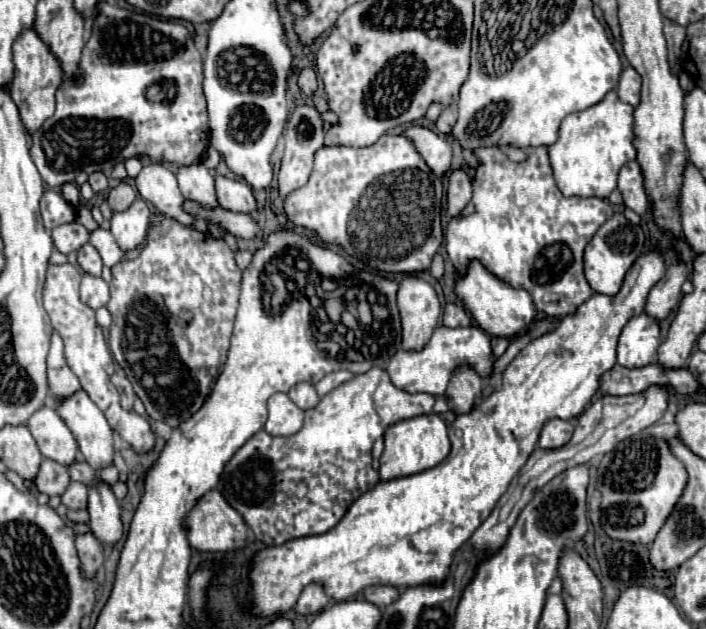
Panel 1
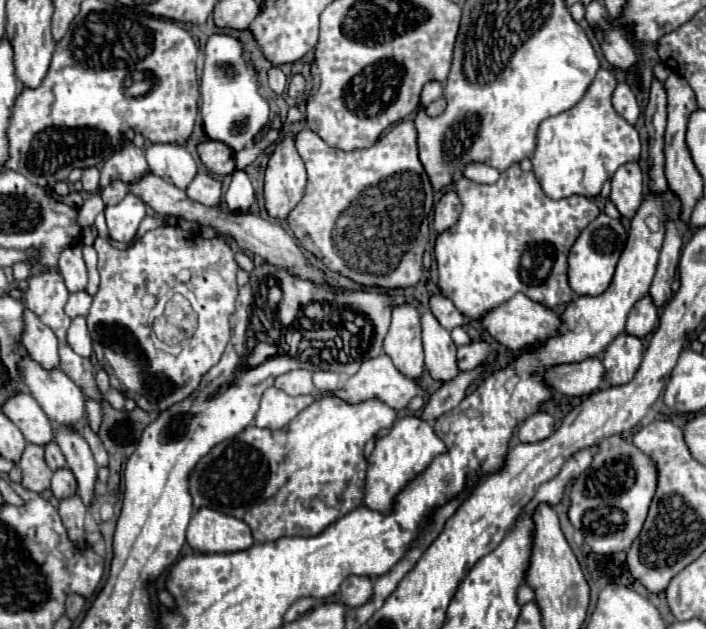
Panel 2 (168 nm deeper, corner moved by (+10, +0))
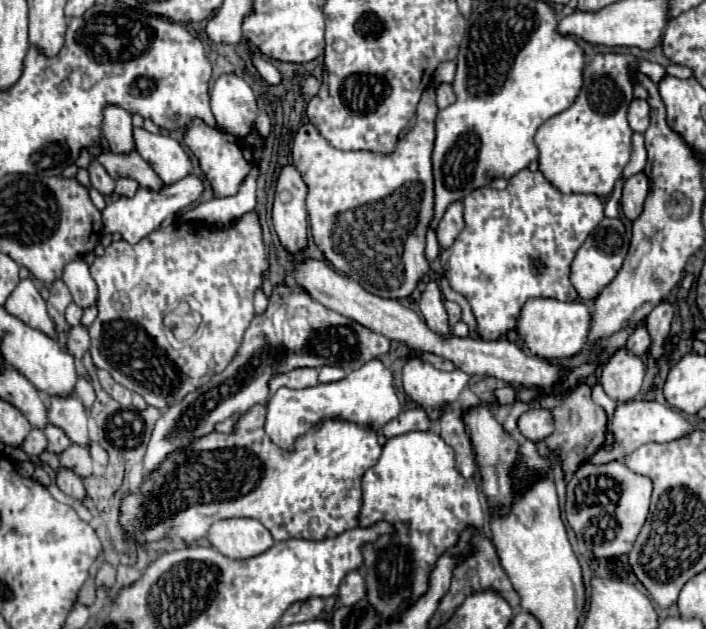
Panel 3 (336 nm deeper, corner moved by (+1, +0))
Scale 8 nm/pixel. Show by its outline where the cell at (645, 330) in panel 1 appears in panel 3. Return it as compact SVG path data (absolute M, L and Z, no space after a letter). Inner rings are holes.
M619 349L603 367L601 385L613 401L625 403L629 399L635 399L635 395L641 391L643 377L643 361L635 355L629 355L625 349Z

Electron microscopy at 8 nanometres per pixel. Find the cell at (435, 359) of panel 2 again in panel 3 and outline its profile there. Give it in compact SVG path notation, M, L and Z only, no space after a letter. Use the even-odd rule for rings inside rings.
M435 281L427 283L425 291L421 293L419 307L421 307L423 319L429 325L429 329L433 329L435 333L441 333L441 335L451 333L451 325L447 321L447 311L443 307L443 297L441 297L439 285Z

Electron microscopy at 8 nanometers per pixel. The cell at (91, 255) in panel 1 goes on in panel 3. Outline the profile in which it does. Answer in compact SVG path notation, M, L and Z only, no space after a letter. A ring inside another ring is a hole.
M75 259L71 261L65 271L63 271L63 283L69 287L73 301L77 305L81 305L81 309L87 309L91 305L95 305L97 301L97 285L91 279L89 267L83 259Z

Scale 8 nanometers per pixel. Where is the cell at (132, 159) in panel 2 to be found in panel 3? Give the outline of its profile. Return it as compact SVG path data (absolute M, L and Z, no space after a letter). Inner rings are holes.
M105 105L105 109L103 109L103 137L107 139L109 149L113 153L133 151L135 143L133 143L131 113L117 107L117 105Z

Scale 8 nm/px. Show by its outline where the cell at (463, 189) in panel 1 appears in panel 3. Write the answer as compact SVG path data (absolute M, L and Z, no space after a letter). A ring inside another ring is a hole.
M457 201L457 203L451 203L443 215L443 219L439 221L439 227L437 227L437 241L443 249L447 249L449 245L453 245L455 237L461 233L461 229L465 227L463 223L463 205Z

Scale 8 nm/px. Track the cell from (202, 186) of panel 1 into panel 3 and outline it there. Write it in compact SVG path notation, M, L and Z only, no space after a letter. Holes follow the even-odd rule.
M133 127L137 153L153 167L163 183L177 183L191 173L191 159L179 141L169 135L149 133L143 127Z

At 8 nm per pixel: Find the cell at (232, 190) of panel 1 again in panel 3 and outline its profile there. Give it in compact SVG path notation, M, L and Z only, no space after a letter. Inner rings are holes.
M195 175L183 177L181 181L173 183L173 185L163 185L159 191L153 189L145 189L139 187L137 193L133 197L119 197L117 201L109 203L103 209L103 225L105 225L105 233L121 233L121 237L129 243L139 243L141 239L145 239L149 233L153 233L155 229L161 227L161 223L175 215L177 211L181 211L183 207L195 203L203 193L203 185Z

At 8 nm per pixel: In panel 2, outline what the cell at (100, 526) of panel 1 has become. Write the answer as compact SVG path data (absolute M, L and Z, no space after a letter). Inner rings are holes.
M68 427L56 429L56 443L66 457L68 469L74 473L78 481L78 497L84 501L86 507L90 507L96 497L98 481L98 465L94 461L92 449L78 431L72 431Z

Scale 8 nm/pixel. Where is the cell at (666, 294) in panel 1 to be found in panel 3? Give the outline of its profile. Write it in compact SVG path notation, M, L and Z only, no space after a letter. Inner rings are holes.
M639 323L637 327L635 327L635 331L631 333L631 337L627 339L627 345L625 345L625 349L629 349L629 353L633 353L633 355L637 355L637 357L643 357L645 353L647 353L647 349L649 349L649 333L647 333L647 327L645 327L645 323Z

